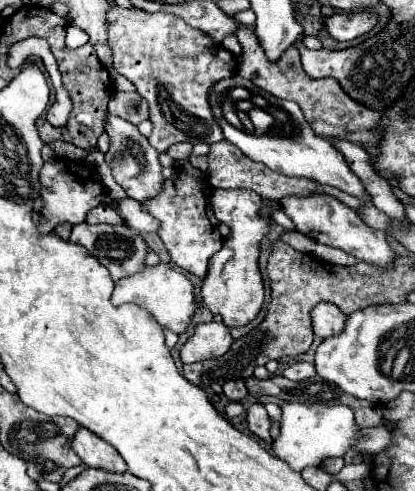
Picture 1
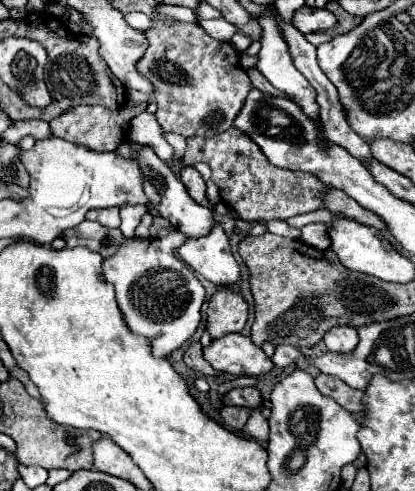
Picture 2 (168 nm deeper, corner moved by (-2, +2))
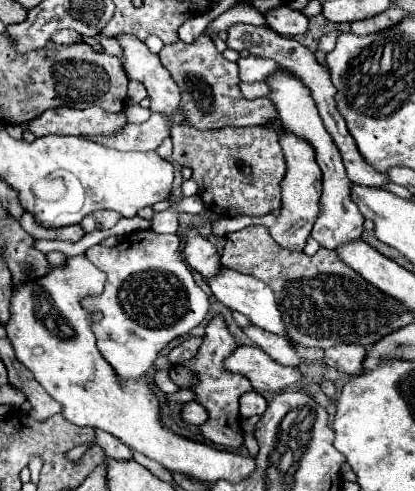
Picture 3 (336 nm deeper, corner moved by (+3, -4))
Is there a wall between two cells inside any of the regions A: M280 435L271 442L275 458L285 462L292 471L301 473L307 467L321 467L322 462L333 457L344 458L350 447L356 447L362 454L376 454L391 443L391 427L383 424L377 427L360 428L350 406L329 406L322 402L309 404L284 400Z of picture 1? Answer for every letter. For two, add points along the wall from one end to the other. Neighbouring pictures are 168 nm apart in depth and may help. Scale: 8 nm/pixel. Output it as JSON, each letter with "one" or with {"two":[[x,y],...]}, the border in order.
{"A":"one"}

